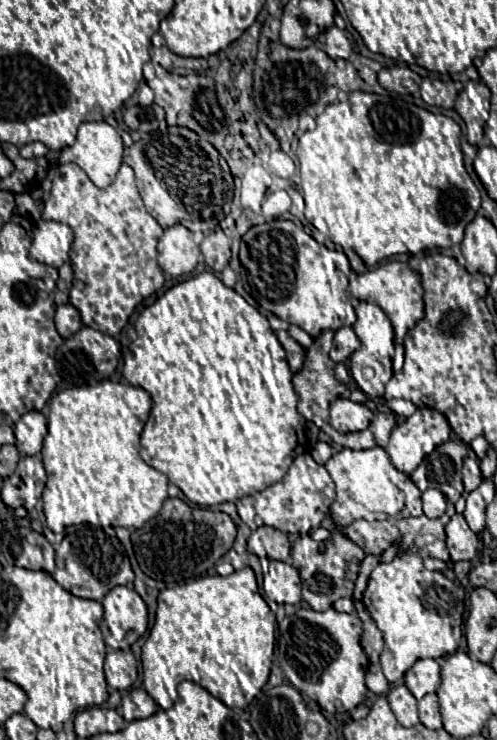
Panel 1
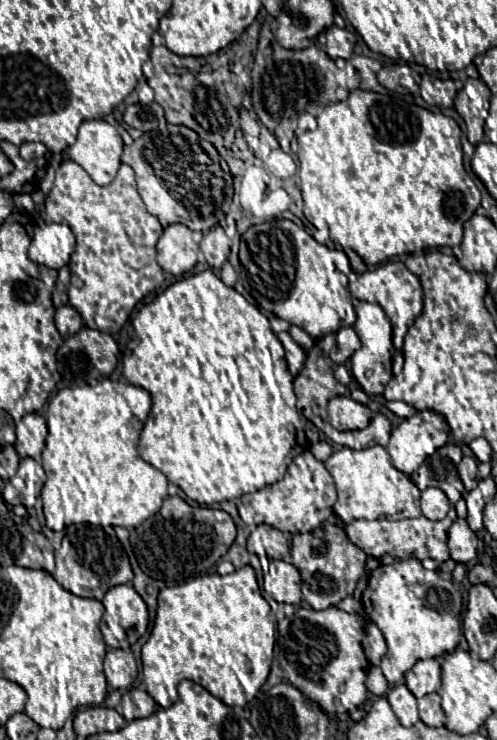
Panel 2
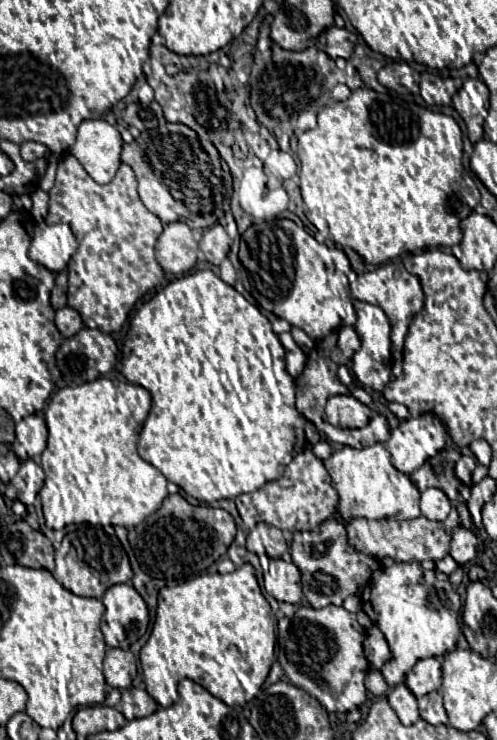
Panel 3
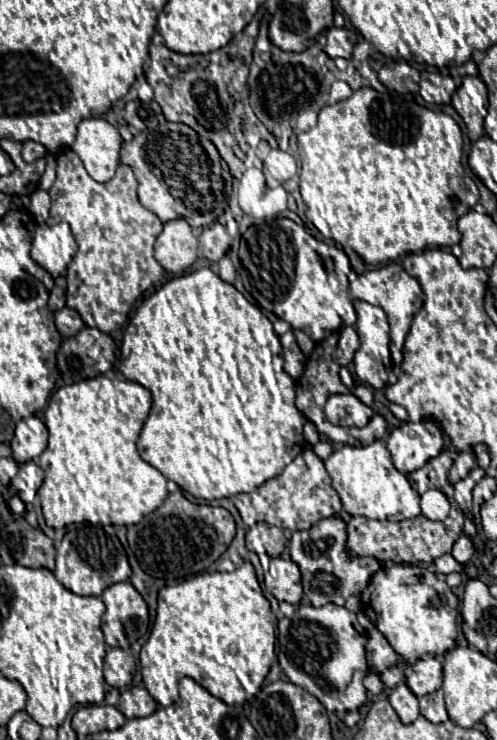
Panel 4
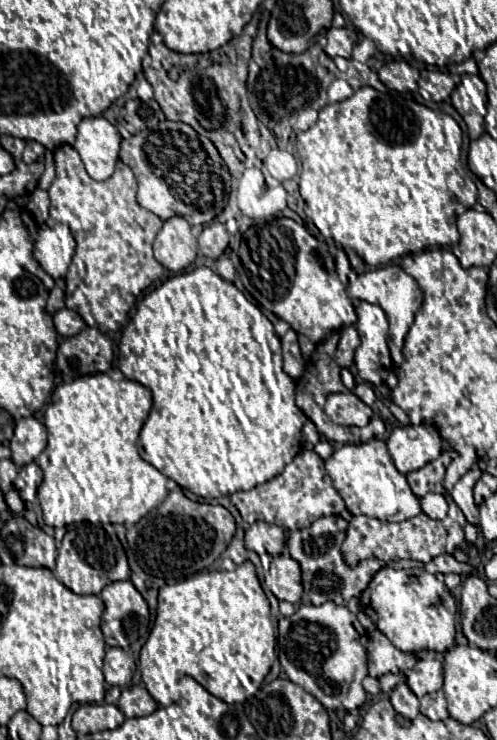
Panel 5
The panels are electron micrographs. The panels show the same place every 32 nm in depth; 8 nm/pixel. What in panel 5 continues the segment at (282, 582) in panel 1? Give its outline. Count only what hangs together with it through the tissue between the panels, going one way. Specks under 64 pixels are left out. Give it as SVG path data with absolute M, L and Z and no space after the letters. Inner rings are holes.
M268 553L260 555L263 568L269 570L264 583L270 587L272 594L278 600L286 600L286 602L292 602L292 604L300 602L300 598L302 598L302 578L300 578L298 562L292 560L288 554L276 556L272 562L271 559L272 557Z

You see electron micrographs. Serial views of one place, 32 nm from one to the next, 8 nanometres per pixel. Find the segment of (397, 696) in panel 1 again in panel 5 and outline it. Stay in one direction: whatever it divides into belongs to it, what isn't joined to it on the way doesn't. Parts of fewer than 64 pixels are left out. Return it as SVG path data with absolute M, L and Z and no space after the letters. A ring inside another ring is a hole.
M400 682L392 692L390 692L390 702L394 710L408 720L414 720L418 716L418 698L416 694L408 688L406 682Z

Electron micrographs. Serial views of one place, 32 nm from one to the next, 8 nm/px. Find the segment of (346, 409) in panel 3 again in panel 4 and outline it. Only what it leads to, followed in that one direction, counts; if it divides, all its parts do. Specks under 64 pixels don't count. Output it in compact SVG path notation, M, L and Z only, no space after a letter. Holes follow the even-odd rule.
M332 394L324 406L324 412L332 424L338 426L366 426L372 418L372 410L362 404L354 394Z

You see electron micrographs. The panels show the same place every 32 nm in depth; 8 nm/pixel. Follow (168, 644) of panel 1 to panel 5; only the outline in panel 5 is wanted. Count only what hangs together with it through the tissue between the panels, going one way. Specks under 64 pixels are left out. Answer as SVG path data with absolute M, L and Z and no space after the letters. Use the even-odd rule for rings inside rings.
M250 560L232 572L212 570L174 586L162 586L154 628L140 650L140 672L146 690L160 706L180 698L178 680L188 674L226 704L244 702L258 691L277 659L270 602Z

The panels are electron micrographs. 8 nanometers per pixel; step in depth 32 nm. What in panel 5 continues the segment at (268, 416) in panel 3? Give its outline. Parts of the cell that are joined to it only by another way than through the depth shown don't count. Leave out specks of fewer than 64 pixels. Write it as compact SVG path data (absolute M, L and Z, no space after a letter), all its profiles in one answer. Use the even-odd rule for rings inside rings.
M206 266L194 268L192 272L184 272L184 274L174 276L174 278L168 278L162 286L154 288L150 294L146 294L140 300L140 304L136 308L136 314L130 318L130 322L126 324L126 328L122 332L120 346L118 346L118 362L120 362L122 374L126 378L132 378L132 380L140 382L142 386L150 388L152 398L154 398L150 416L144 422L140 432L140 440L138 440L140 456L146 462L150 462L154 468L158 468L164 476L172 478L178 486L194 492L196 496L218 498L218 496L228 496L236 490L252 490L258 484L264 484L264 482L272 480L276 474L280 474L282 468L302 450L300 430L302 430L302 424L306 422L306 416L294 404L294 380L282 369L280 337L276 334L272 322L262 314L259 306L248 301L246 296L232 282L222 280L216 272L212 272Z

